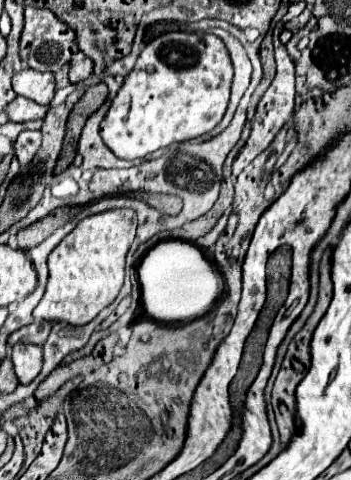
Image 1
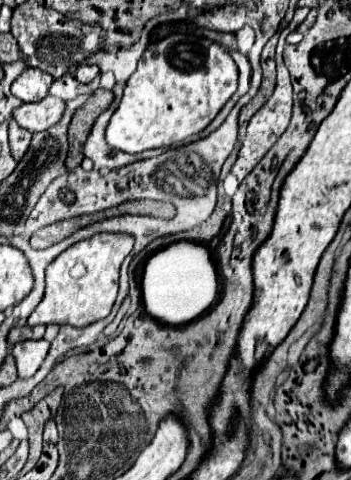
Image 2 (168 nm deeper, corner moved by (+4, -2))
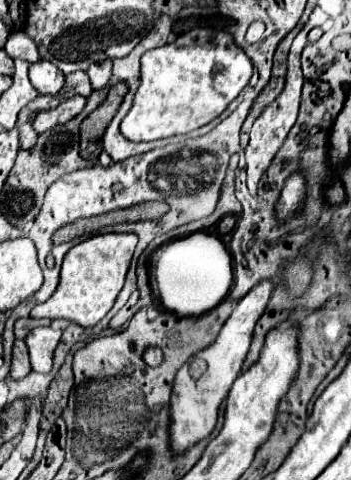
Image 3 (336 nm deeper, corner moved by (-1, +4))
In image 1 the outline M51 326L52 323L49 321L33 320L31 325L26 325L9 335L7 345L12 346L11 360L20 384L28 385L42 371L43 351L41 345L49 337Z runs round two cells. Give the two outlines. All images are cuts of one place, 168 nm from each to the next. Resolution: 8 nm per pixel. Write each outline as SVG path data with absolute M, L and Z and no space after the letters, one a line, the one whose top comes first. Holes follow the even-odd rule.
M33 320L31 325L26 325L9 335L7 345L16 343L33 343L41 346L46 342L51 331L52 323L46 320Z
M16 343L12 346L13 366L22 385L28 385L42 371L42 346L33 343Z

